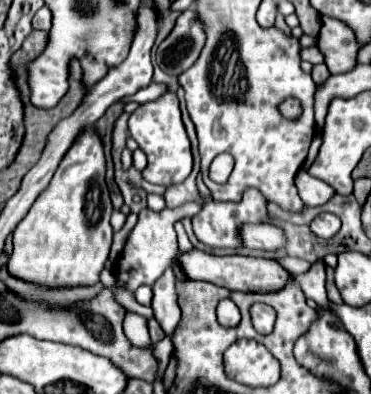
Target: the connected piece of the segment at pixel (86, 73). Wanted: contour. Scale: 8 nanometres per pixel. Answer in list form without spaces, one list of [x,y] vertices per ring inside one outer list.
[[[83,58],[81,62],[81,68],[83,68],[83,86],[85,90],[91,90],[105,74],[107,74],[107,64],[105,62],[99,62],[95,58]]]

